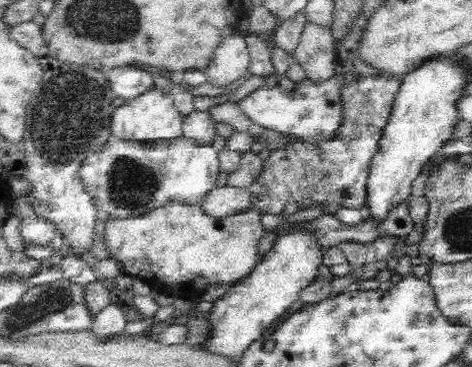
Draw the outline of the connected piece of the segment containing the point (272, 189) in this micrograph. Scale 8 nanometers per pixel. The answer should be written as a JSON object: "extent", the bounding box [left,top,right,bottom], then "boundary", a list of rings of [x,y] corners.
{"extent":[248,76,401,220],"boundary":[[[358,76],[355,81],[347,80],[348,84],[343,87],[341,95],[344,106],[344,117],[339,133],[329,143],[306,145],[298,143],[289,136],[289,147],[273,151],[263,160],[263,174],[248,188],[253,196],[254,208],[260,215],[266,214],[269,218],[275,219],[282,213],[287,203],[299,202],[309,199],[320,203],[324,207],[325,214],[333,214],[339,206],[360,209],[366,220],[371,216],[367,208],[367,181],[370,175],[370,161],[378,152],[379,141],[383,137],[383,127],[390,119],[392,106],[400,85],[401,77],[387,78],[380,76]]]}

